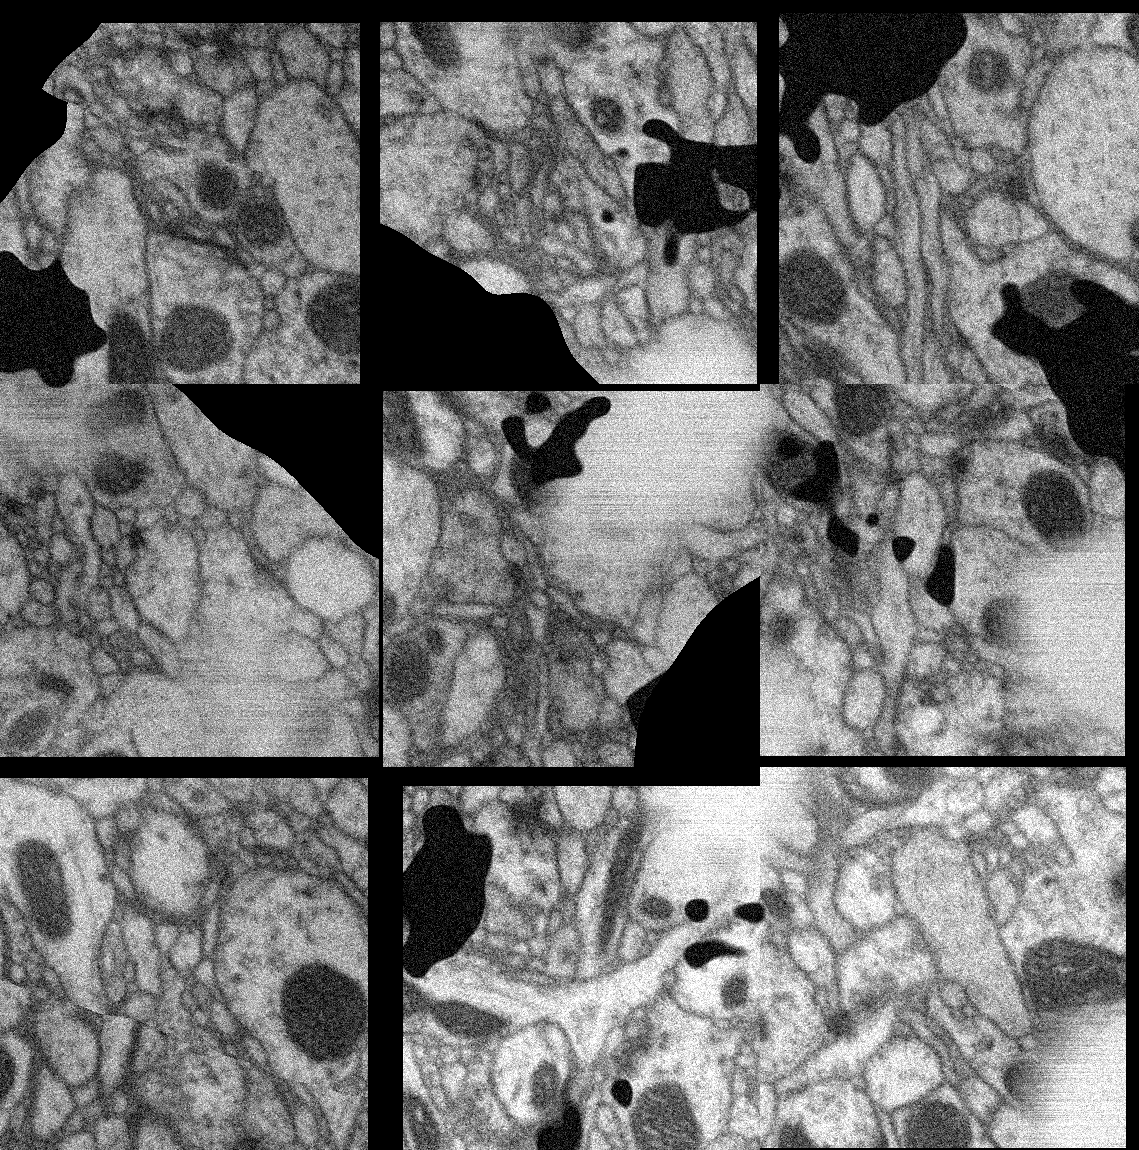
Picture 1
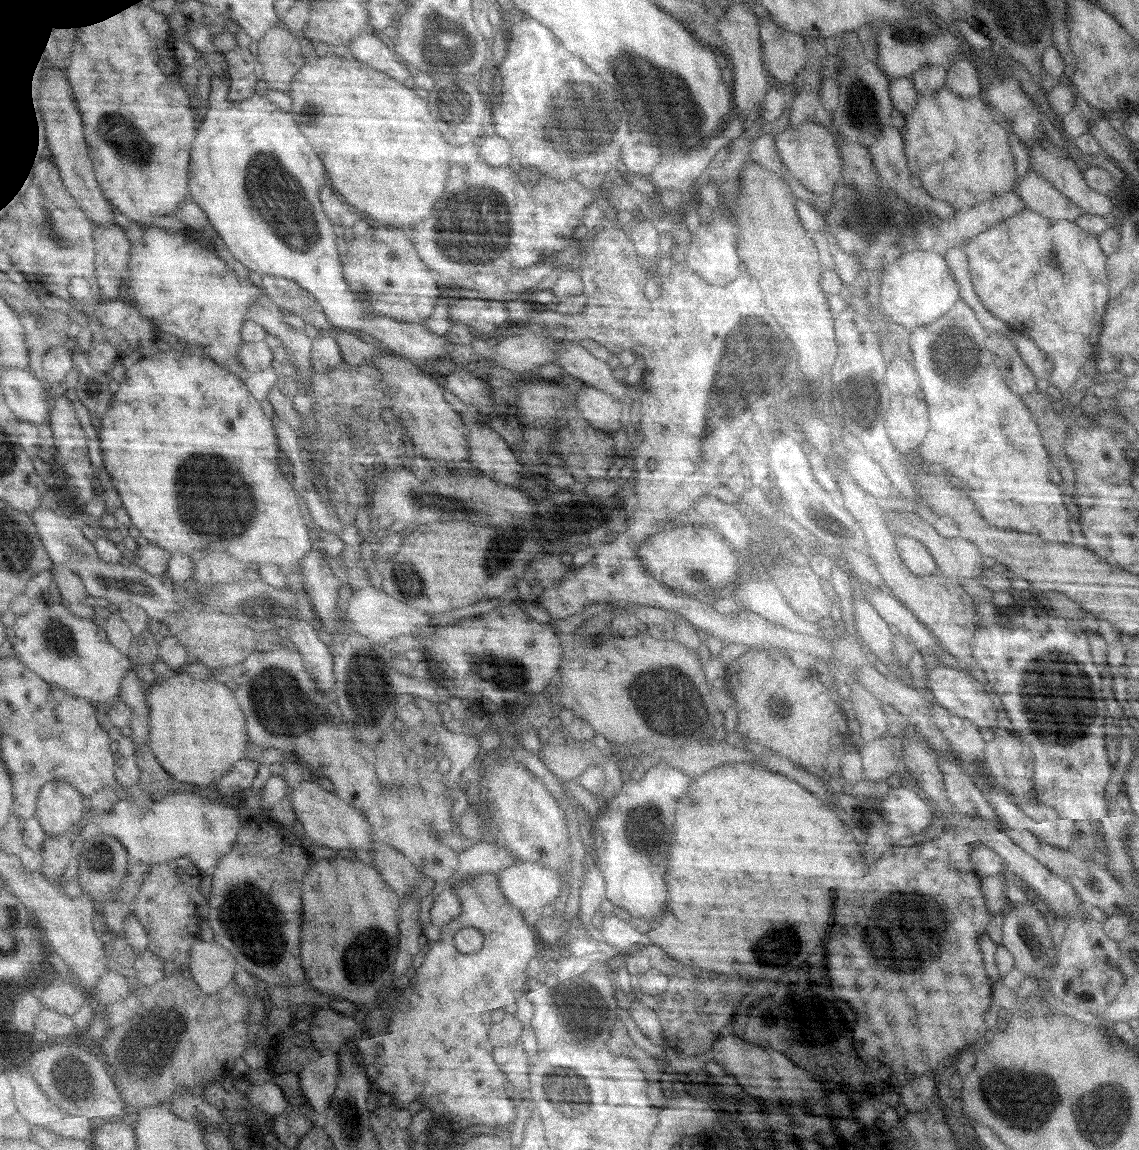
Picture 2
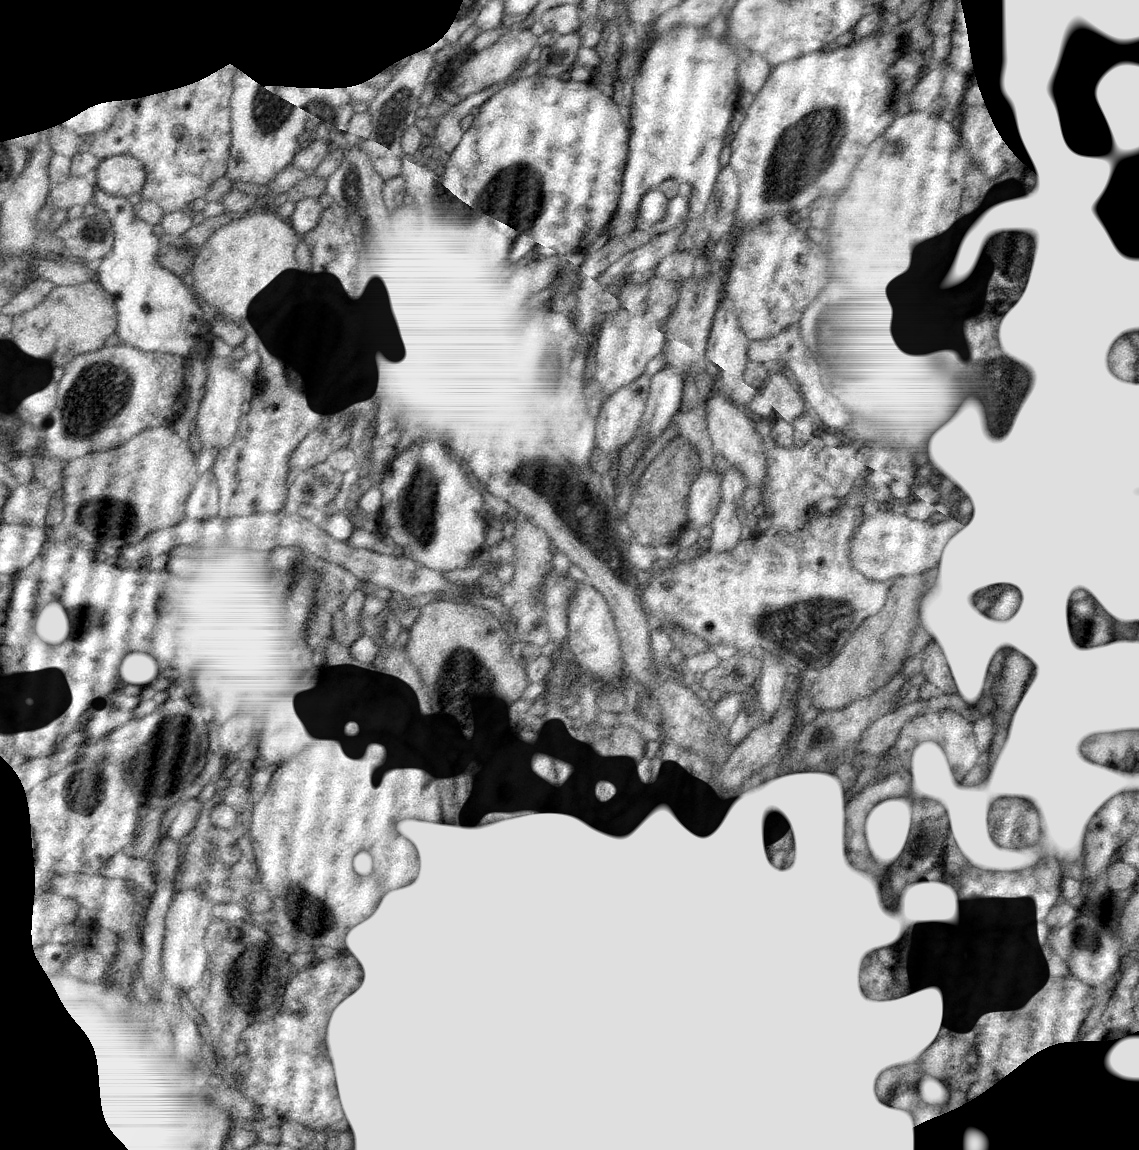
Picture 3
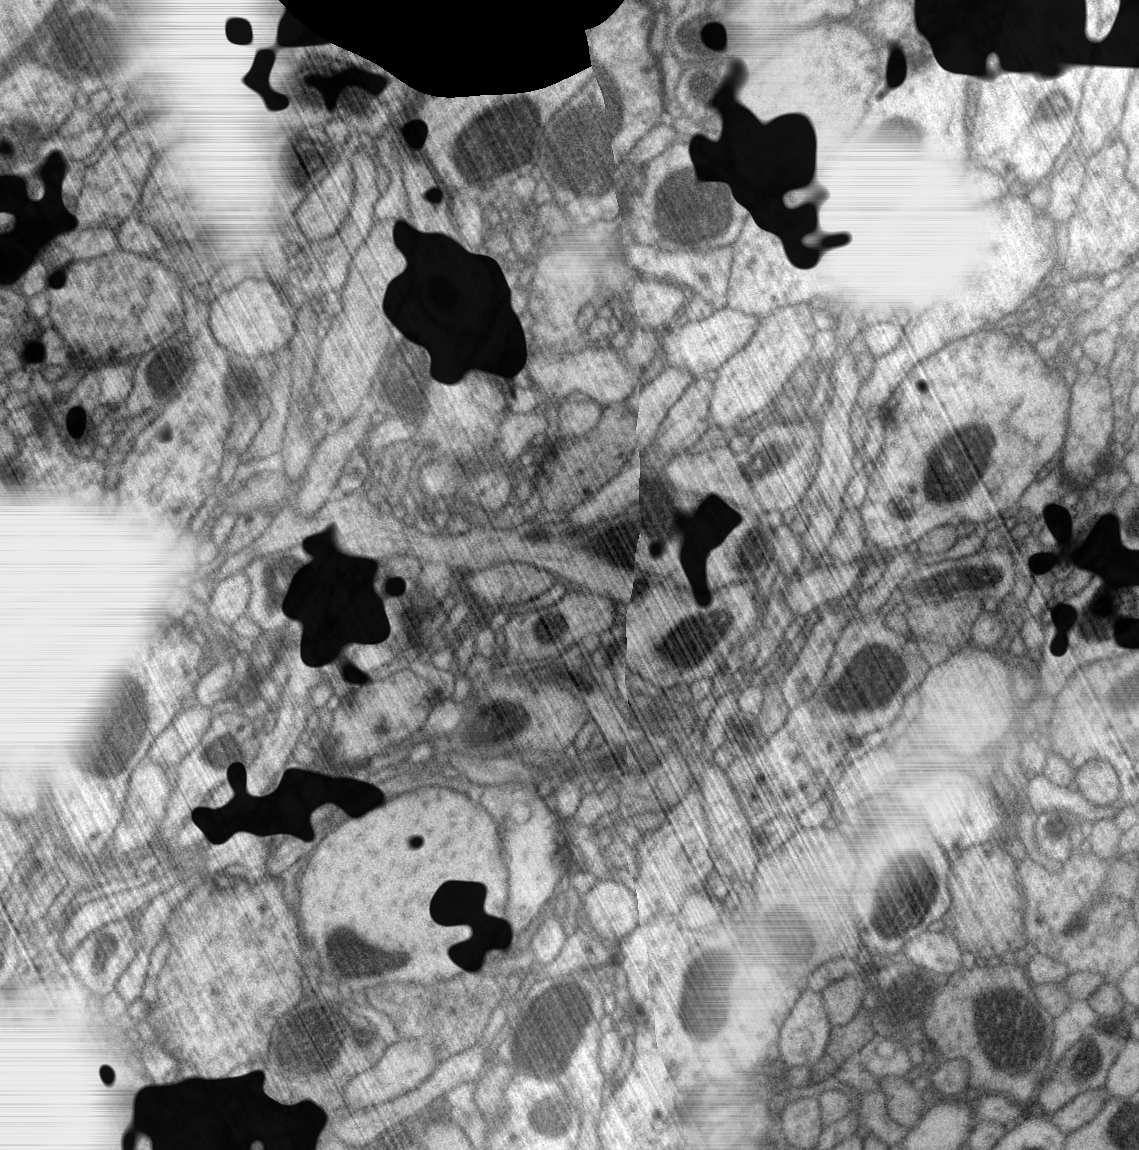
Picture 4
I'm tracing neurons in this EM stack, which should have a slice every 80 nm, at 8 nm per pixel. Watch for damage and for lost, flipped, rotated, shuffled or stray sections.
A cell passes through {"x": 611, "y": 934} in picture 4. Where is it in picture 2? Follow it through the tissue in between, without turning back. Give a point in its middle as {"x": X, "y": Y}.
{"x": 527, "y": 885}

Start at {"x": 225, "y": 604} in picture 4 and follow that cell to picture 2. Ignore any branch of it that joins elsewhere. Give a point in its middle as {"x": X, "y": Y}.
{"x": 911, "y": 555}

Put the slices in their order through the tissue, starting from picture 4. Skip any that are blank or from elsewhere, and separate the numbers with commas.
4, 3, 2, 1

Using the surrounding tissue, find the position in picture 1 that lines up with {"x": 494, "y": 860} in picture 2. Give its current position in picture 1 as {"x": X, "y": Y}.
{"x": 858, "y": 664}

